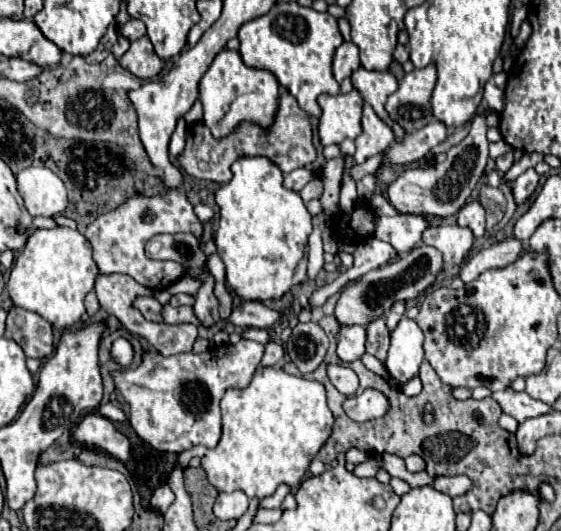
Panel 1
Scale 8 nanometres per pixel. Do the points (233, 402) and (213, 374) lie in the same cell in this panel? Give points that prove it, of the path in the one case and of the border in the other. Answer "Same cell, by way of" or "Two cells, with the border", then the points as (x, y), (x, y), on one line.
Two cells, with the border (220, 440), (222, 437), (222, 408), (220, 403), (226, 391), (229, 388), (244, 389), (244, 387), (247, 387), (258, 368)

